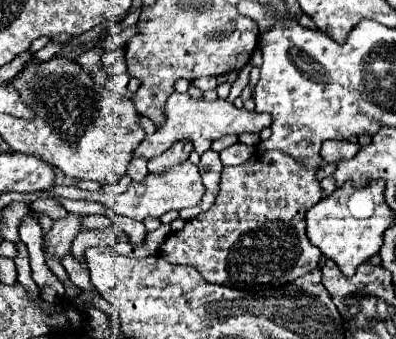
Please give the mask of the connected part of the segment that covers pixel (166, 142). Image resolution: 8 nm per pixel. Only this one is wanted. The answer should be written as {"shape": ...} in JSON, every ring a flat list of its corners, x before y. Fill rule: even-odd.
{"shape":[[173,93,167,99,165,105,165,127,157,129,151,137,145,137,139,147,133,151,135,155,141,155,145,159,157,157,163,151,167,151,169,145,173,145,177,139,191,139,195,145,195,151,199,155,203,155,211,143,223,135,241,135,241,133,259,133,261,129,269,127,273,123,273,117,269,113,257,113,257,111,247,111,237,109,233,103,223,101,223,99,215,99,215,101,205,101,205,99,193,99,189,93]]}

